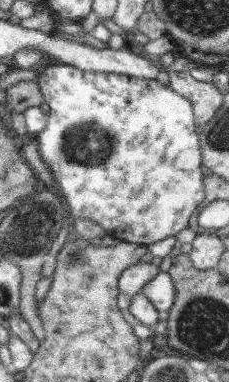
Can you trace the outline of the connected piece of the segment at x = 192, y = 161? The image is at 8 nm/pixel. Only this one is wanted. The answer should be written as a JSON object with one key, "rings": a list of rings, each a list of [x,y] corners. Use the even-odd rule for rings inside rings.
{"rings":[[[59,62],[44,64],[36,81],[39,83],[45,102],[49,105],[47,124],[36,136],[39,146],[38,153],[52,176],[55,177],[55,183],[59,186],[59,192],[64,196],[62,199],[65,201],[67,213],[71,220],[88,218],[101,226],[113,238],[143,245],[159,242],[168,236],[175,236],[180,230],[188,226],[188,220],[191,216],[196,215],[205,198],[200,140],[198,134],[195,133],[197,124],[194,121],[193,107],[189,100],[183,95],[177,94],[171,87],[159,83],[157,79],[149,80],[115,73],[96,73]]]}

